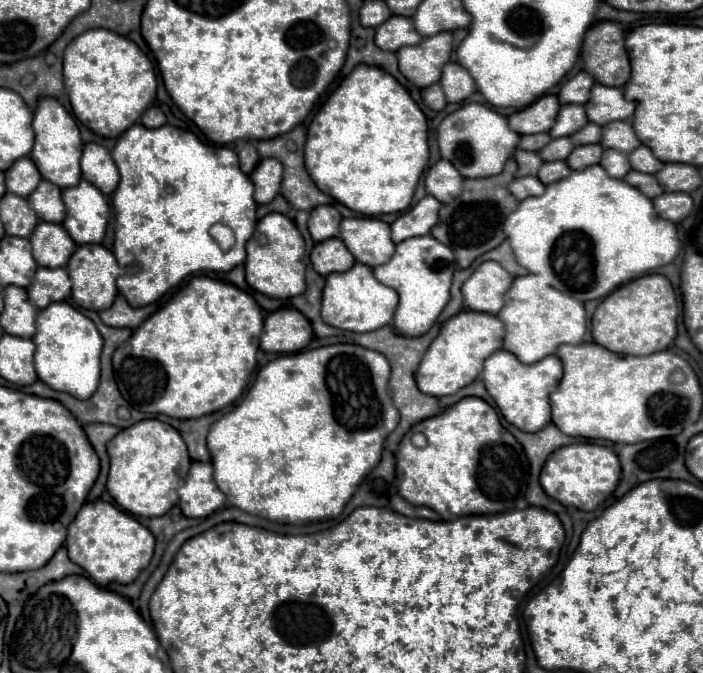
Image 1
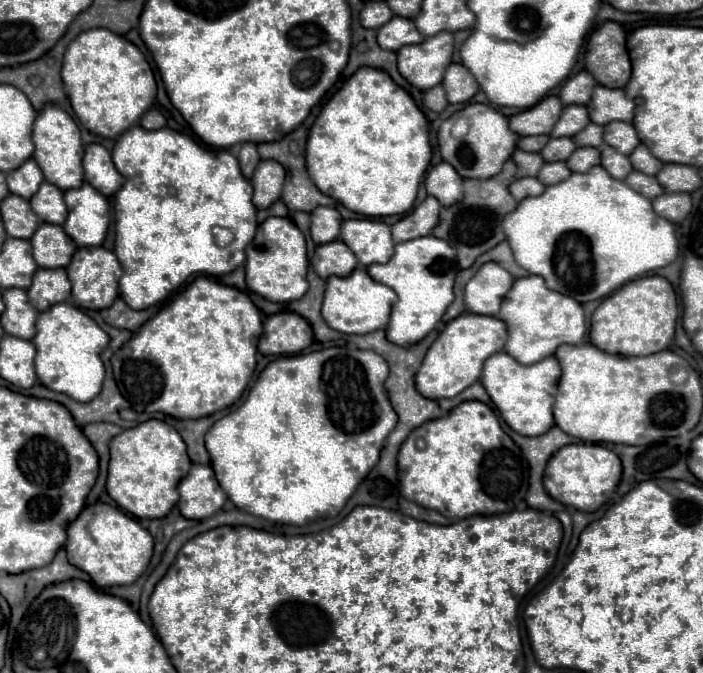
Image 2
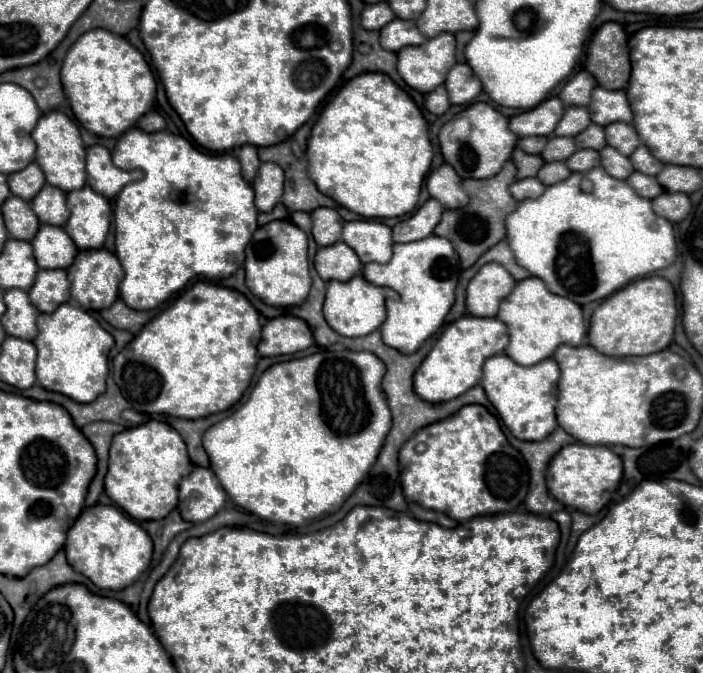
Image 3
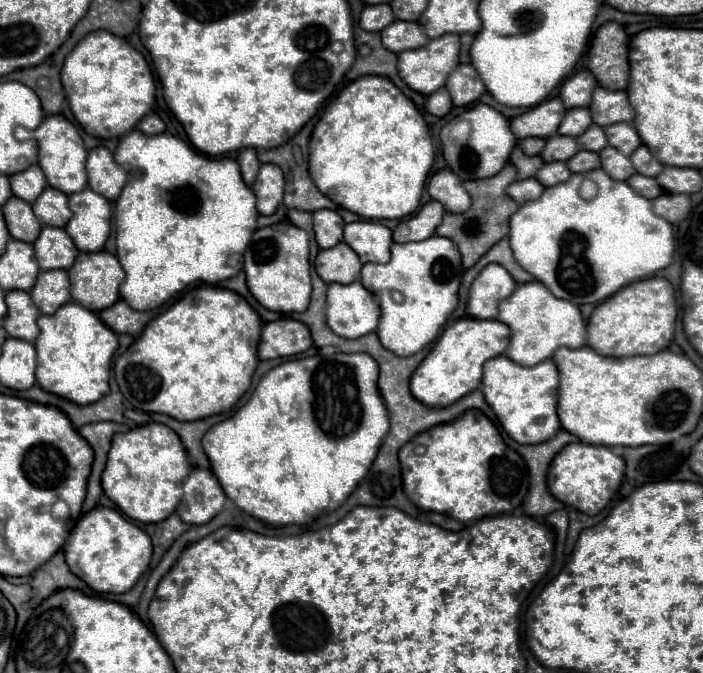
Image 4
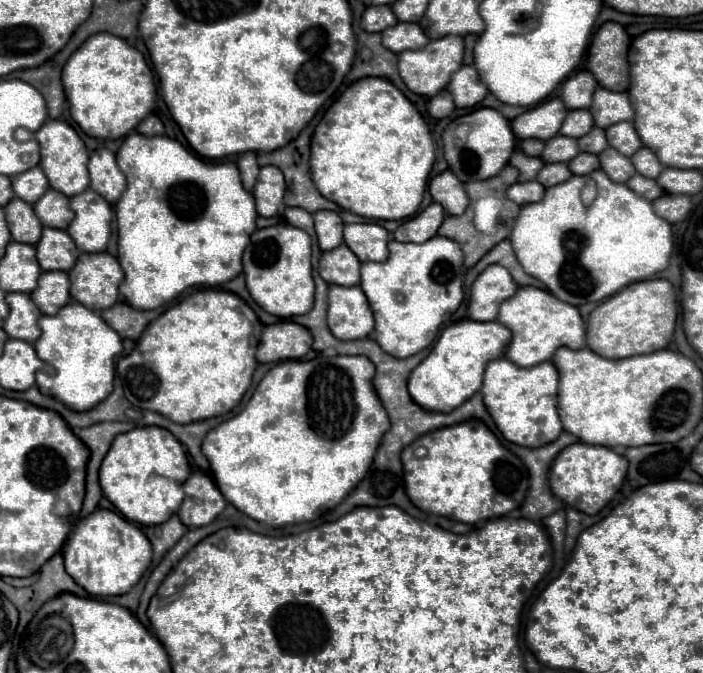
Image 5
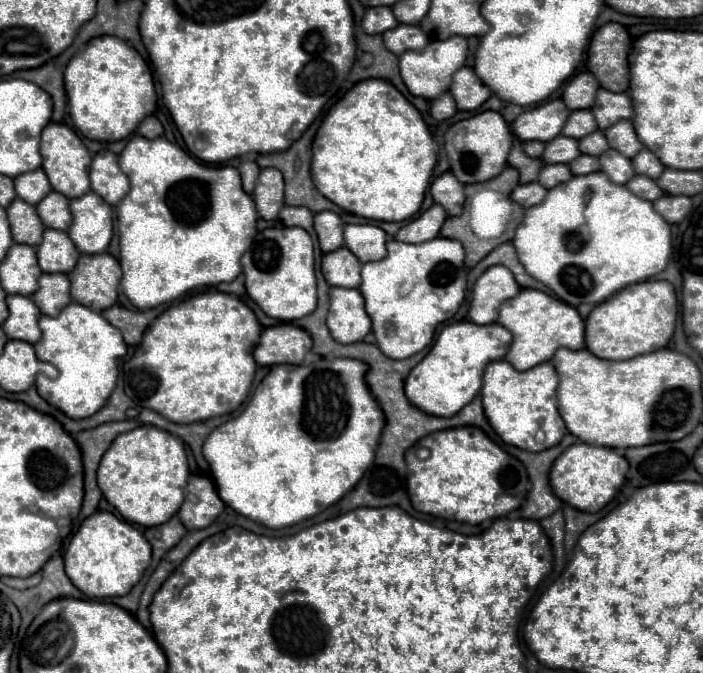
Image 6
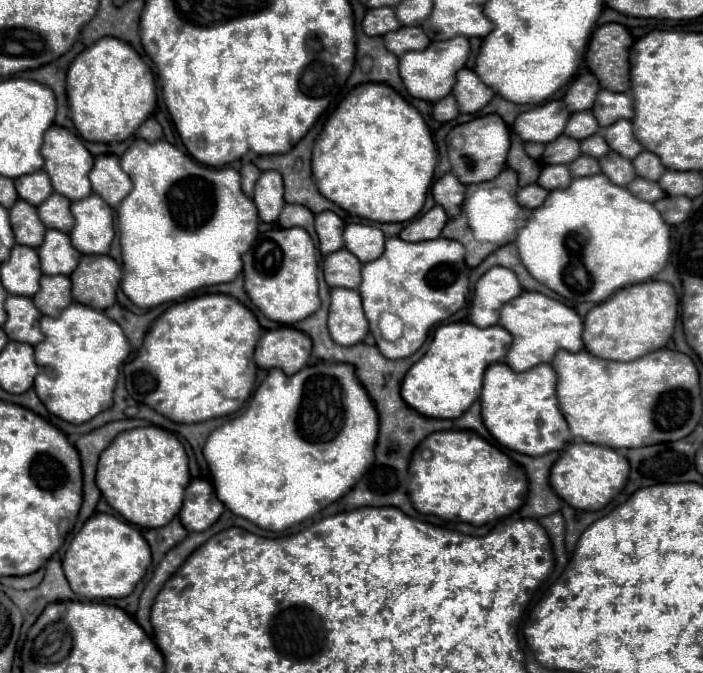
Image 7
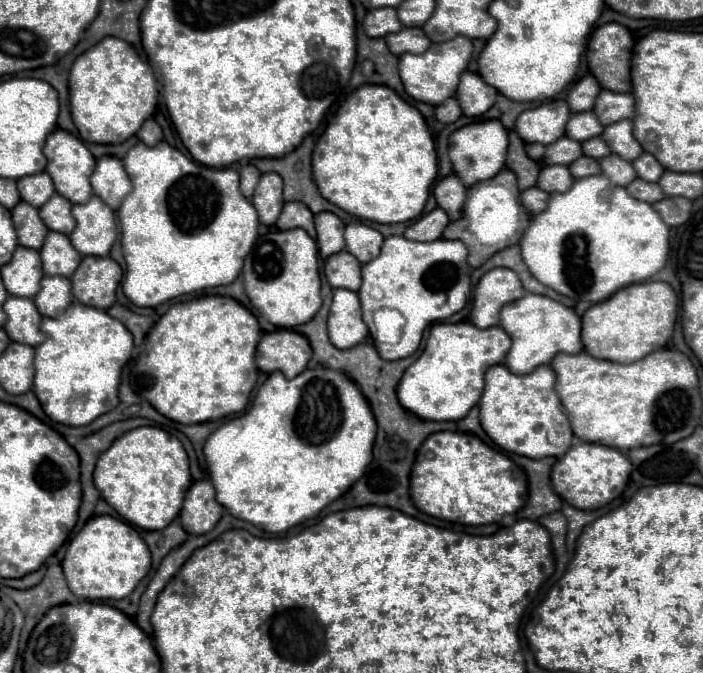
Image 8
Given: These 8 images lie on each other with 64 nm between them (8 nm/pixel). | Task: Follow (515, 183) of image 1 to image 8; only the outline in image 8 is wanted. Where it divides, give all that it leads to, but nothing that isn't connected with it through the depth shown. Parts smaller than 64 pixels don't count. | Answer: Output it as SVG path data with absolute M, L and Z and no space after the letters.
M532 186L532 188L528 188L528 190L524 190L520 194L520 202L530 214L542 212L548 206L548 198L550 198L550 194L540 190L540 188L536 188L536 186Z

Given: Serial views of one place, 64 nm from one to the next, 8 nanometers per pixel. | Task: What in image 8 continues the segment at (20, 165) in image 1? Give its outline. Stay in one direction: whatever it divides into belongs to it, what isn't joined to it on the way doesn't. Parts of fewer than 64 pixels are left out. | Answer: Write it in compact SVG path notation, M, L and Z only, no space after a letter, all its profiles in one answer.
M42 172L42 174L34 174L34 176L24 176L18 180L18 192L22 196L24 202L40 208L44 202L48 202L54 196L54 184L52 178Z

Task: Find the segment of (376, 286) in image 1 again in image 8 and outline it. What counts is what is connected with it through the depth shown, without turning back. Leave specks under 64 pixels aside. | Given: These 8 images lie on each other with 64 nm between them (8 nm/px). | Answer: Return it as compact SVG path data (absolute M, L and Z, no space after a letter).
M346 288L334 290L334 302L328 316L328 336L340 350L348 350L366 340L368 326L360 316L360 300L356 292Z

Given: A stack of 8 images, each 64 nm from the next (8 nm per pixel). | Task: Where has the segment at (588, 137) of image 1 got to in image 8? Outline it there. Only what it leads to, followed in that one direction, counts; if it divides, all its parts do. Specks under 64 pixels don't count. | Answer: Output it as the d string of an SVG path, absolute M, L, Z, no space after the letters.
M592 138L592 140L586 140L586 142L582 142L582 150L584 150L584 154L586 156L590 156L590 158L596 158L596 160L600 160L600 158L604 158L604 156L608 156L610 154L610 148L606 146L606 142L602 140L602 138Z

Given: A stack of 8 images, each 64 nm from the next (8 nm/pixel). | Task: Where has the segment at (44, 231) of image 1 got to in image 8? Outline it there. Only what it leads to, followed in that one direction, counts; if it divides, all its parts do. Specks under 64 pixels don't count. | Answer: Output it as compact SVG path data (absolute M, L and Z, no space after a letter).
M48 232L40 256L46 276L66 276L66 278L74 274L74 270L82 260L82 256L72 248L70 238L60 232Z

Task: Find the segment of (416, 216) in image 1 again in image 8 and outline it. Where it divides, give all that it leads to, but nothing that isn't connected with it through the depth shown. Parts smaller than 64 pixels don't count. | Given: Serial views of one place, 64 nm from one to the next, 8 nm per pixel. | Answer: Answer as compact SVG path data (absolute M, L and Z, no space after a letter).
M434 208L432 212L424 214L422 218L418 218L416 222L412 222L404 236L408 240L420 240L420 242L432 242L438 240L444 232L444 228L448 226L448 214L442 208Z

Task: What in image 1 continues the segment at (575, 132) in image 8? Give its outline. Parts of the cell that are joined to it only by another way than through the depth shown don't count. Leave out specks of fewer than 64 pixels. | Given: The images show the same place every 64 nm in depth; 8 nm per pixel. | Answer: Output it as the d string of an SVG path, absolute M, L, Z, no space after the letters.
M566 104L566 106L560 108L560 116L556 118L556 124L554 124L550 136L552 138L572 136L580 128L584 128L584 124L588 124L588 116L586 116L584 106L580 106L580 104Z

